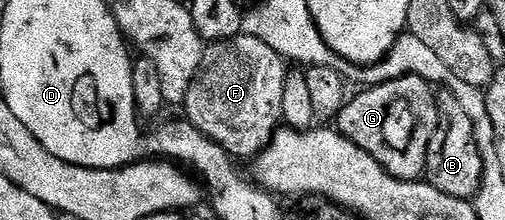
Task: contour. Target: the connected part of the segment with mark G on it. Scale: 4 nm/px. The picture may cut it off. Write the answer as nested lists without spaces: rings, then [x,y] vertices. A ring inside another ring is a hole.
[[[419,77],[392,79],[351,96],[336,118],[336,128],[372,155],[397,181],[416,181],[426,172],[426,156],[438,126],[438,99],[430,82]]]

